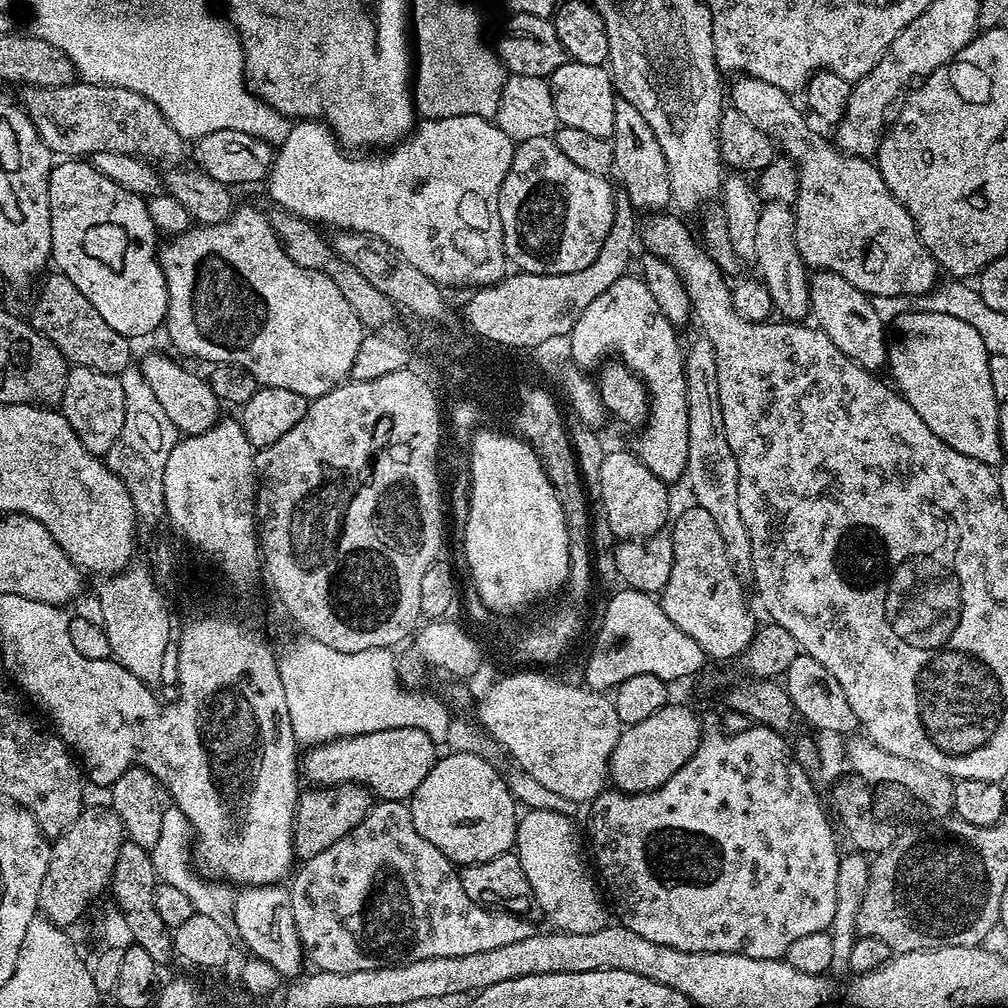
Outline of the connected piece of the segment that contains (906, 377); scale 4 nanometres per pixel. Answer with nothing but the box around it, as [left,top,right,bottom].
[888,310,1006,466]

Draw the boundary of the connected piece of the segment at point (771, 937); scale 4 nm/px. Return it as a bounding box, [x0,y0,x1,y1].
[586,732,842,960]

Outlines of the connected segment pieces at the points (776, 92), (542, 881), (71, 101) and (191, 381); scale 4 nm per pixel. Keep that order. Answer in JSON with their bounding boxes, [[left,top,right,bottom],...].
[[730,75,938,298],[514,808,609,934],[18,82,186,166],[138,352,222,436]]

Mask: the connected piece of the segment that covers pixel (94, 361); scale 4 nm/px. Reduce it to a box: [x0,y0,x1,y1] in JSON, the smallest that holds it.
[32,270,133,376]

